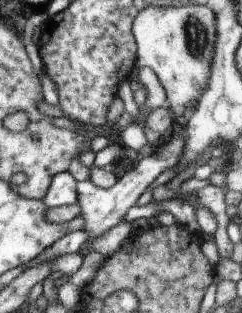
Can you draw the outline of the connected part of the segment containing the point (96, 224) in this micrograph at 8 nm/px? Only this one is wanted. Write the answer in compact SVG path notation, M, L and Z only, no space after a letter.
M183 123L181 132L175 133L172 137L168 134L162 144L154 153L150 153L148 157L143 159L133 170L129 170L122 175L118 182L111 189L103 189L96 186L90 179L77 182L77 201L81 206L82 216L85 218L85 226L83 231L87 233L87 240L81 245L78 254L84 258L88 253L95 252L91 248L91 242L95 242L97 238L101 238L105 232L109 232L111 228L115 228L117 224L123 222L123 216L129 212L131 206L137 204L137 200L141 198L141 194L157 180L167 169L171 169L179 162L185 144L187 144L186 123Z

